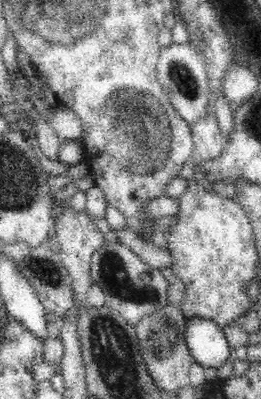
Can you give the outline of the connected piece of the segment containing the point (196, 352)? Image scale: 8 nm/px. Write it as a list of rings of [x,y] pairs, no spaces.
[[[189,320],[185,339],[194,361],[205,370],[224,366],[232,350],[223,328],[210,320]]]

